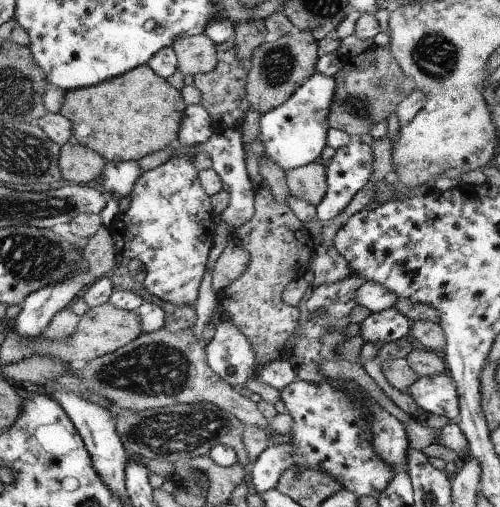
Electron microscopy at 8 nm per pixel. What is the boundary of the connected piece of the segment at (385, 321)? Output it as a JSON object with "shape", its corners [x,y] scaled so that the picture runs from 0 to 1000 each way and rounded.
{"shape":[[[782,606],[752,617],[738,617],[718,639],[718,663],[728,677],[790,673],[816,665],[818,631],[794,609]]]}

